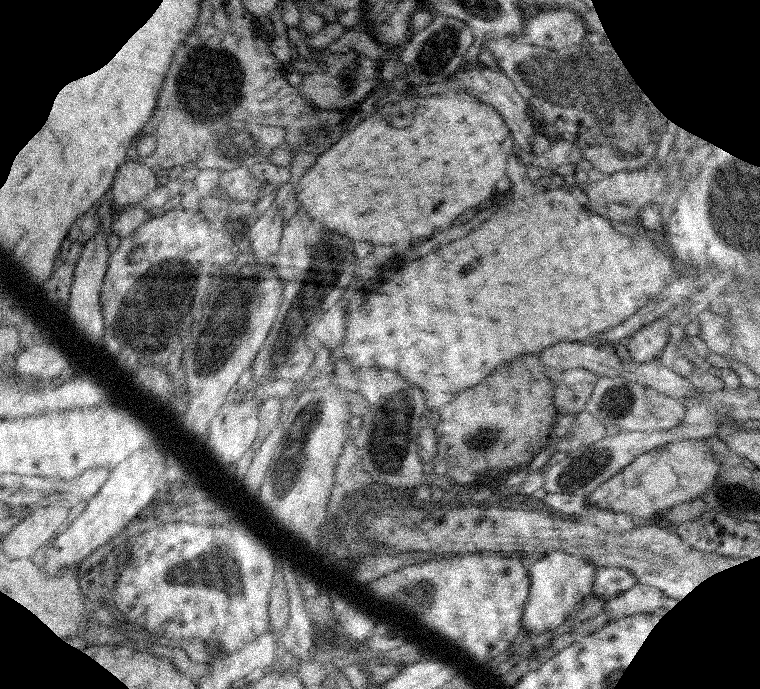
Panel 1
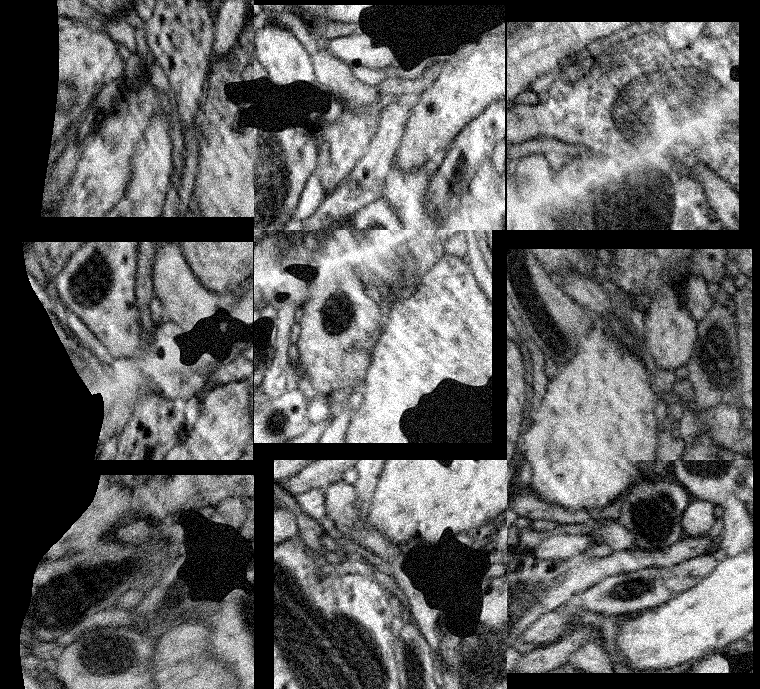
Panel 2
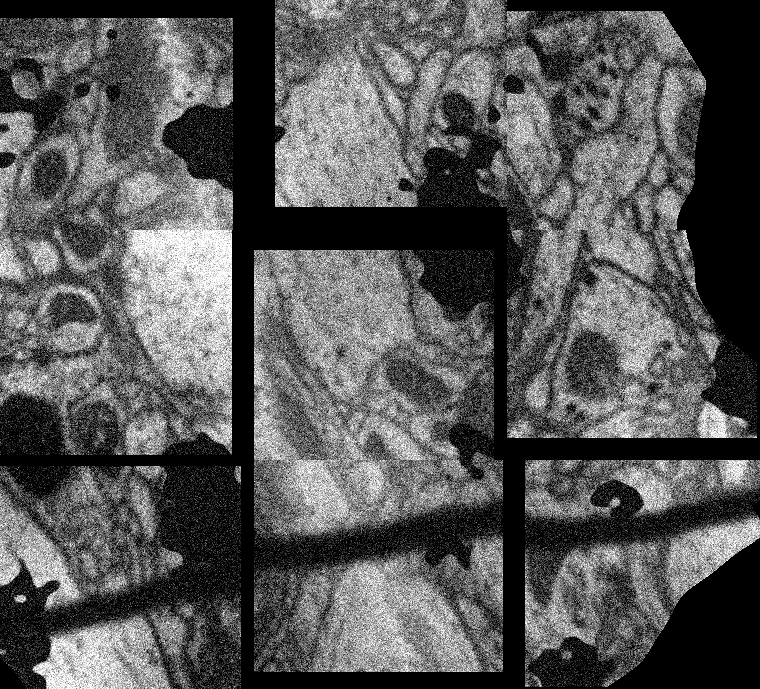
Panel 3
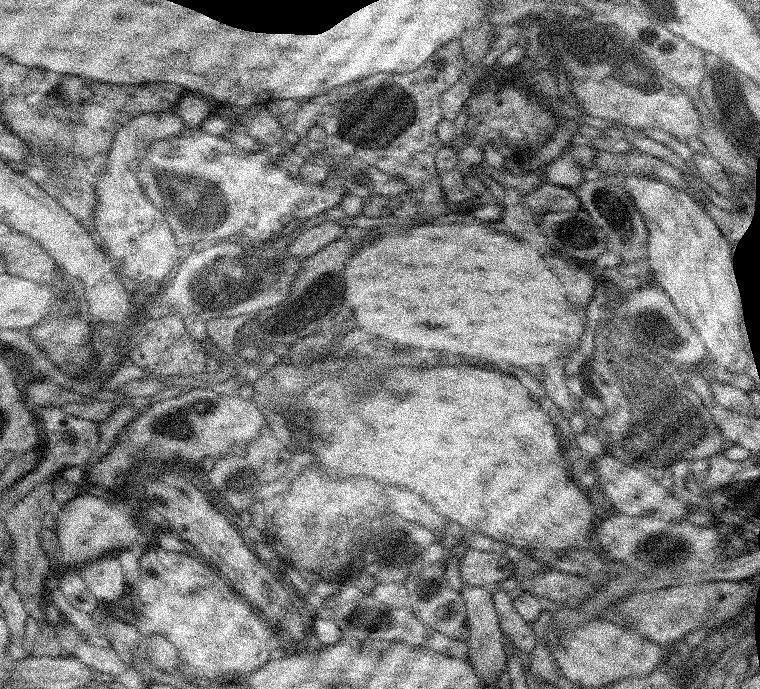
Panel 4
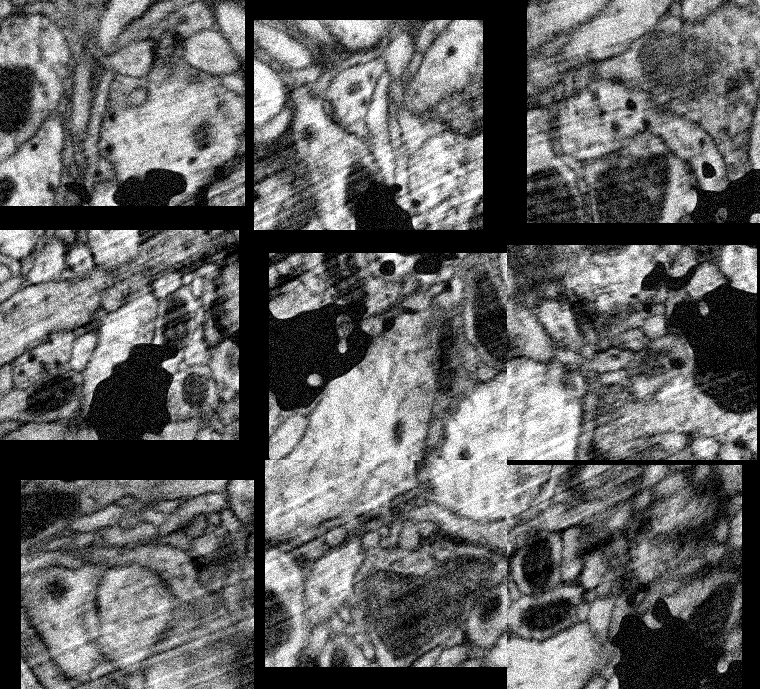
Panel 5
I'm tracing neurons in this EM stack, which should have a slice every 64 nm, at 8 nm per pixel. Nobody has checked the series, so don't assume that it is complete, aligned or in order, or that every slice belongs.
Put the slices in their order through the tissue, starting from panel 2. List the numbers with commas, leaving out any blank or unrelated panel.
2, 3, 1, 5, 4

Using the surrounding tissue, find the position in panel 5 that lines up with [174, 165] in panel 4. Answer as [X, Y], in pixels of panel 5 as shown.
[671, 183]

